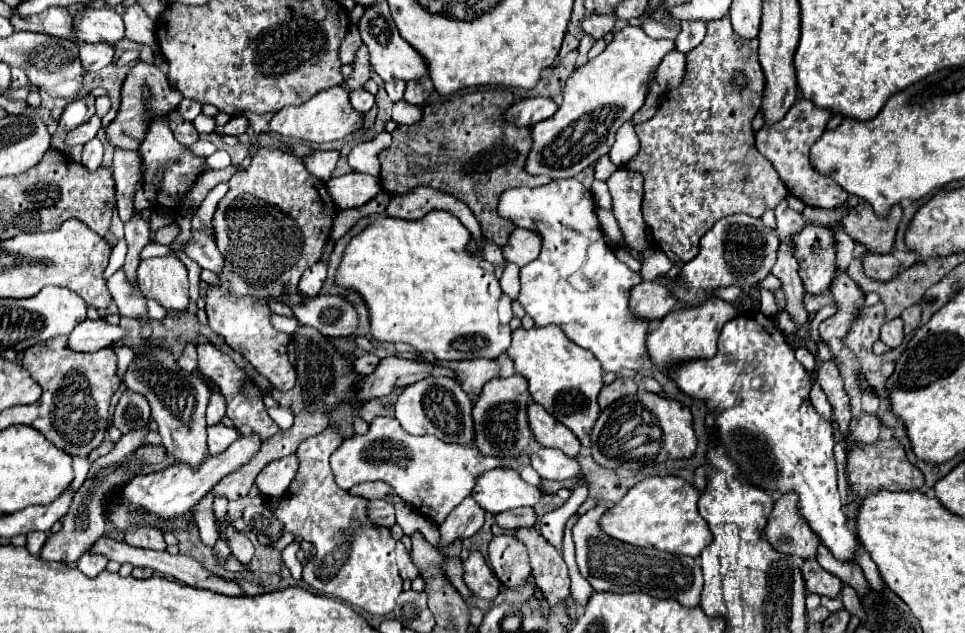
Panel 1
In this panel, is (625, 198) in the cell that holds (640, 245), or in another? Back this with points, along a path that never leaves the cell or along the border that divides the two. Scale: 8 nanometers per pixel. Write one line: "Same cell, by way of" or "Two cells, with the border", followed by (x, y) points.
Same cell, by way of (625, 226)

